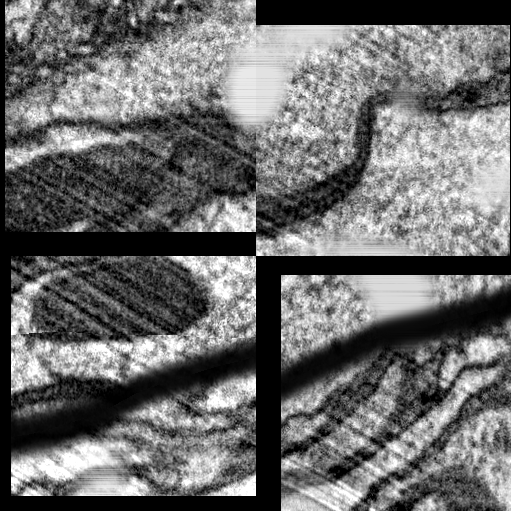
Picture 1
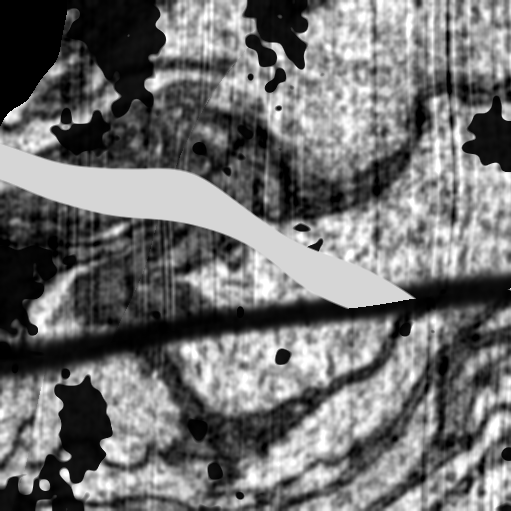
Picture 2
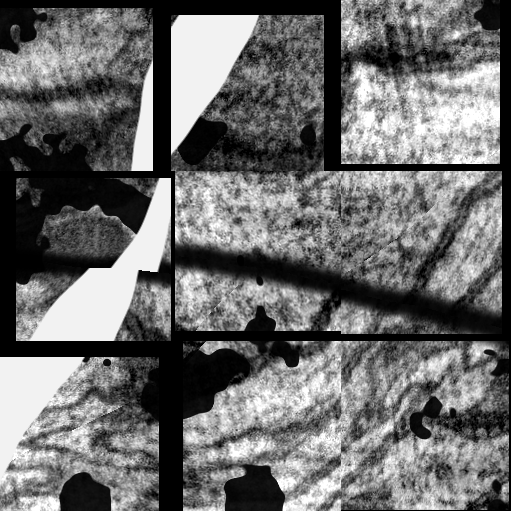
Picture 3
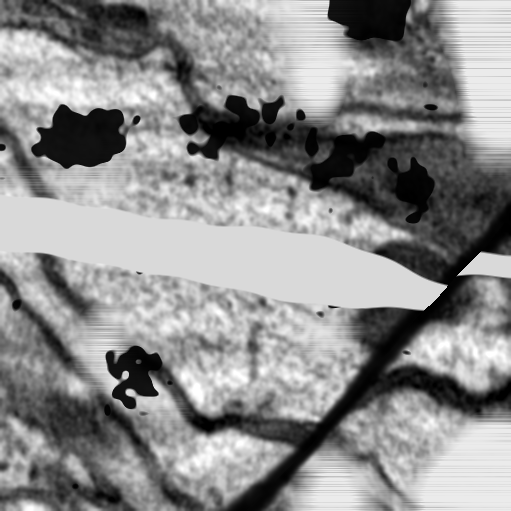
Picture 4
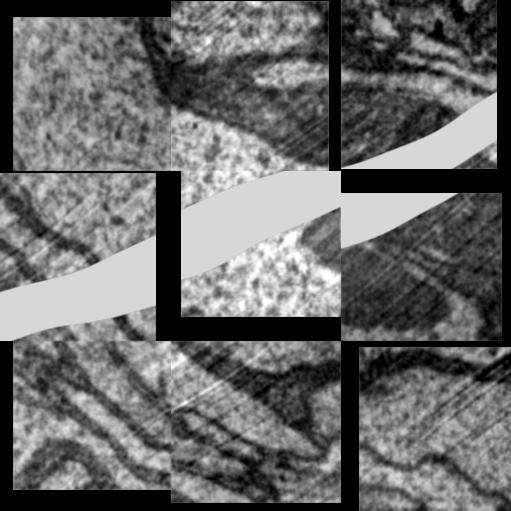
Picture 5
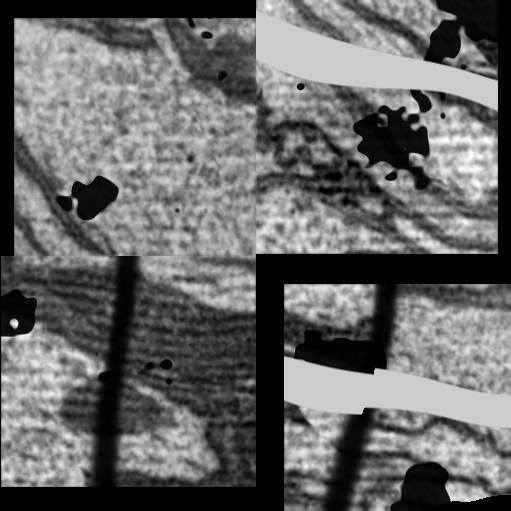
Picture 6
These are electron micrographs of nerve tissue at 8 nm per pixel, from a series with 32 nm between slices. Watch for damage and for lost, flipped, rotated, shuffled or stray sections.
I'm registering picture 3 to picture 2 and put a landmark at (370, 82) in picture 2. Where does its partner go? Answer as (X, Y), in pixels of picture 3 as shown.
(294, 59)

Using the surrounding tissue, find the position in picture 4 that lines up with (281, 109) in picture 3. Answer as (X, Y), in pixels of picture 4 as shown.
(239, 87)

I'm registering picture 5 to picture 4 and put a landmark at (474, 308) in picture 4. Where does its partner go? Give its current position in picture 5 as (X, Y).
(454, 325)

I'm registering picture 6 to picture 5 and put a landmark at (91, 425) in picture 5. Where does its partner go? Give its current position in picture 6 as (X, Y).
(384, 228)

